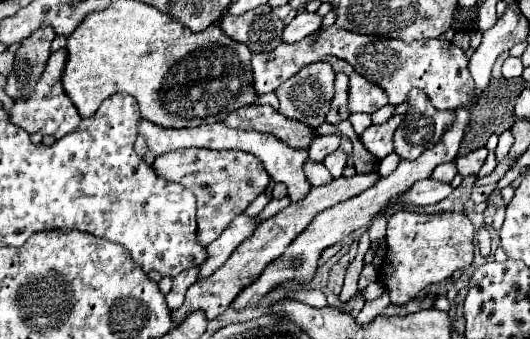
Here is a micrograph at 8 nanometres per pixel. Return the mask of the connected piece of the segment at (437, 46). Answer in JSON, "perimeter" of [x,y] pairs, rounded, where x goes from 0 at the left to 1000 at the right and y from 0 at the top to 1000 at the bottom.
{"perimeter":[[[608,80],[592,103],[562,127],[536,127],[509,156],[475,162],[479,204],[479,251],[491,274],[521,268],[540,233],[555,227],[570,198],[604,180],[608,168],[642,168],[657,180],[672,215],[691,227],[698,245],[713,245],[721,257],[740,310],[755,310],[770,298],[774,263],[796,263],[826,327],[860,327],[864,316],[879,316],[894,292],[894,233],[883,209],[883,168],[868,139],[842,115],[792,115],[781,127],[762,127],[755,115],[713,115],[702,103],[679,103],[653,86]]]}

